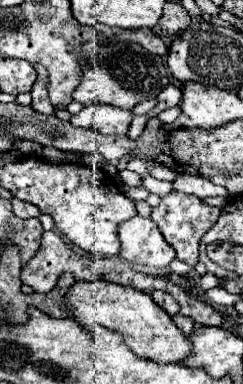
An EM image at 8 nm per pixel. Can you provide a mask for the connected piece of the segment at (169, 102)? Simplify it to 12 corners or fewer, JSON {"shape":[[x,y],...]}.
{"shape":[[172,83],[157,96],[157,104],[147,119],[178,106],[182,94]]}

